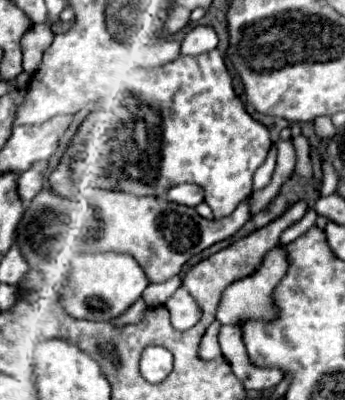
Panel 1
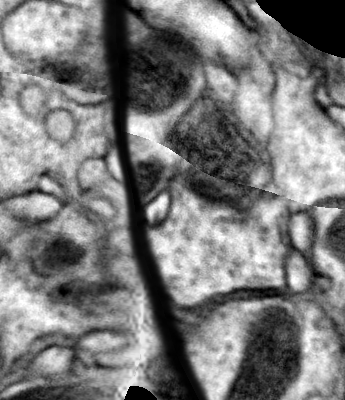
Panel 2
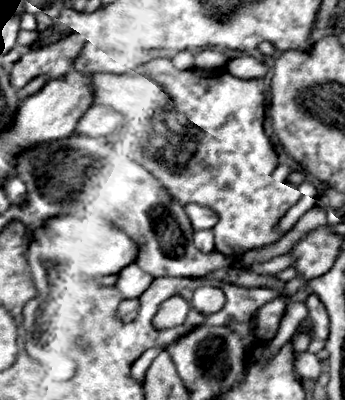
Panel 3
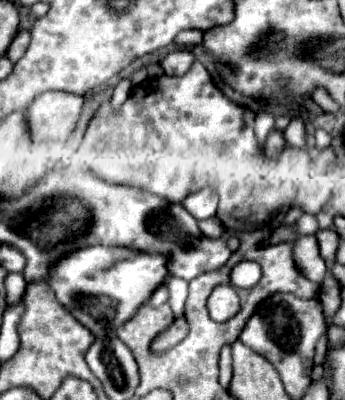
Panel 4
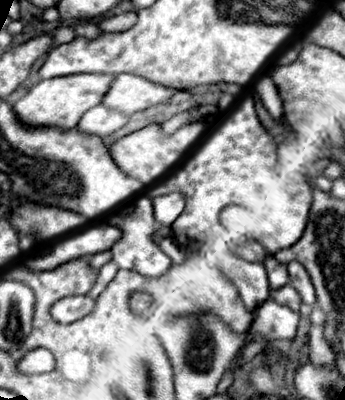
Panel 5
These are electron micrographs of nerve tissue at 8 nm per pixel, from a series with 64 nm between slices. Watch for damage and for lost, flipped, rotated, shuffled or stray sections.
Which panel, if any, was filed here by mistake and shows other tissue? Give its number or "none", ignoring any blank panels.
none

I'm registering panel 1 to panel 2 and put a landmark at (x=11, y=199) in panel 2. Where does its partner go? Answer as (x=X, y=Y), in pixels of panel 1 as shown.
(x=238, y=376)

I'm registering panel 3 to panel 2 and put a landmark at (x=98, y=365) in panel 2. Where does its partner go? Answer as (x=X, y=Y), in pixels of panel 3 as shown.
(x=328, y=339)

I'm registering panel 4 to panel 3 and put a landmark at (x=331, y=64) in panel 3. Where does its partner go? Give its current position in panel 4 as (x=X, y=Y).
(x=250, y=13)

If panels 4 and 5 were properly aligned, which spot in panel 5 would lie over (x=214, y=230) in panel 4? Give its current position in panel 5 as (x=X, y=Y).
(x=166, y=233)

